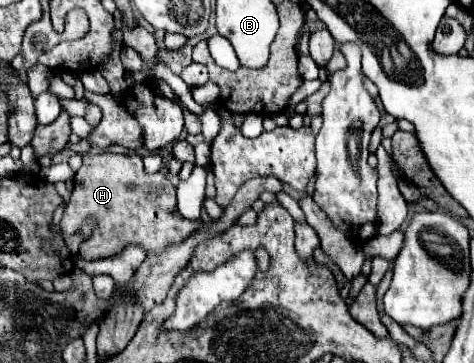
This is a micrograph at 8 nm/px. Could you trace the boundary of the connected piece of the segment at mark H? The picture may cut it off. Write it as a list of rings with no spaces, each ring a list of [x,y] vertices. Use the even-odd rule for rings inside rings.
[[[84,154],[84,162],[74,178],[78,188],[72,190],[70,202],[64,208],[60,230],[62,234],[74,234],[84,218],[98,218],[92,238],[80,244],[84,260],[118,256],[130,244],[146,250],[146,256],[156,252],[160,254],[168,246],[186,240],[202,224],[200,220],[186,220],[178,212],[176,190],[170,180],[160,172],[144,172],[144,164],[138,154]]]

